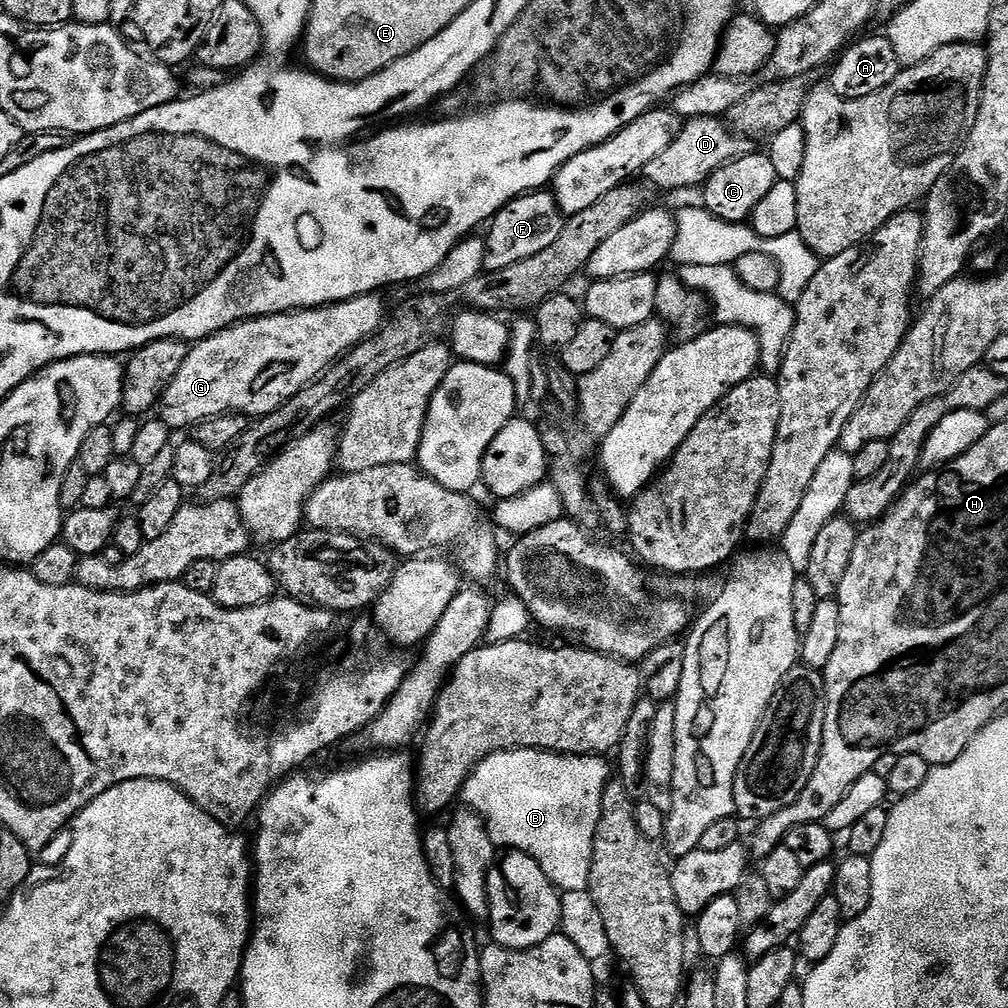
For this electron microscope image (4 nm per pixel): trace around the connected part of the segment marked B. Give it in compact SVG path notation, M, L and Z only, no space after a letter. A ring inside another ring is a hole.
M511 748L495 752L481 760L467 776L462 800L483 818L492 843L501 849L517 848L526 853L550 878L561 893L582 891L590 882L590 866L594 854L594 834L602 812L602 794L610 773L603 755L565 756L558 752L542 752L538 748Z

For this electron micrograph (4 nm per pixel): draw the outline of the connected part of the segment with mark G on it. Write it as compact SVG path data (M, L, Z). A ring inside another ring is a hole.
M380 294L356 296L352 300L343 300L337 304L326 304L323 308L301 308L295 312L279 312L273 316L255 316L253 320L242 320L238 324L229 324L221 332L215 332L213 336L207 336L205 340L195 341L188 349L186 362L182 362L178 374L174 374L174 382L170 382L170 386L165 390L163 396L160 397L158 405L159 419L164 421L164 425L169 430L176 430L176 428L188 430L191 429L192 425L201 424L202 421L208 420L211 416L223 416L232 413L249 418L259 418L270 414L274 410L278 410L278 406L282 406L290 398L294 398L294 394L298 394L298 390L302 390L307 384L314 383L316 377L324 373L331 364L336 363L341 356L344 356L354 346L361 344L363 340L369 340L380 329L386 320L382 297L383 295Z

